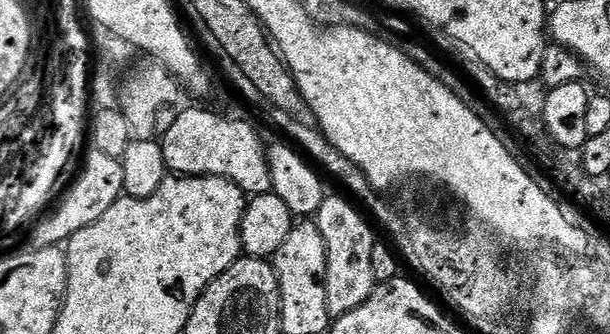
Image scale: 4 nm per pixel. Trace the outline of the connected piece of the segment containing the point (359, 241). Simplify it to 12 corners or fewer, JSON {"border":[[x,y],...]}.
{"border":[[327,194],[316,216],[326,242],[328,309],[372,297],[374,231]]}

